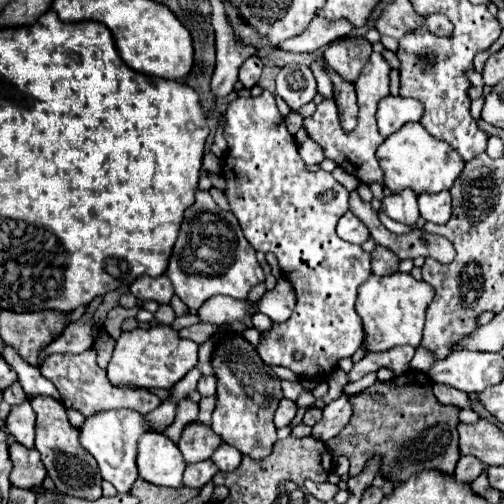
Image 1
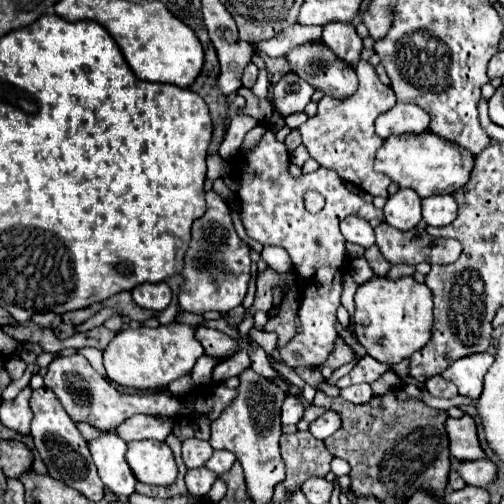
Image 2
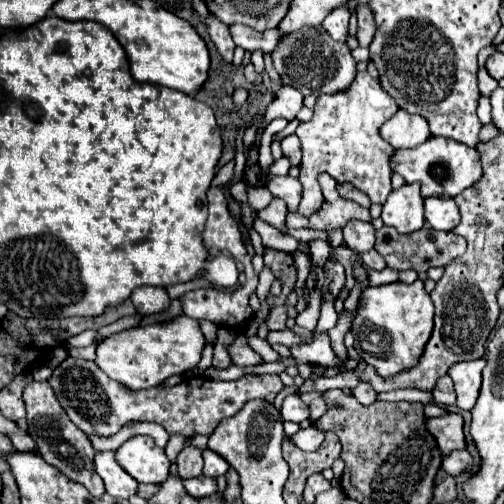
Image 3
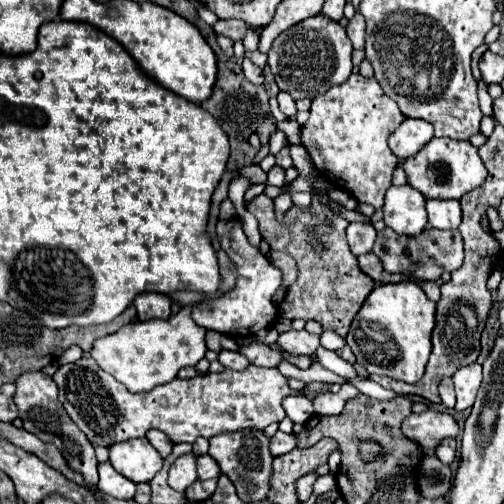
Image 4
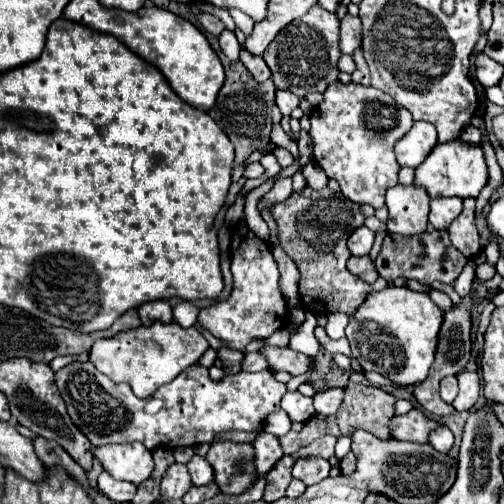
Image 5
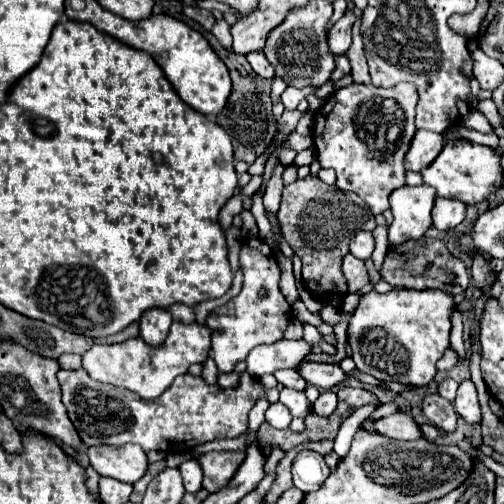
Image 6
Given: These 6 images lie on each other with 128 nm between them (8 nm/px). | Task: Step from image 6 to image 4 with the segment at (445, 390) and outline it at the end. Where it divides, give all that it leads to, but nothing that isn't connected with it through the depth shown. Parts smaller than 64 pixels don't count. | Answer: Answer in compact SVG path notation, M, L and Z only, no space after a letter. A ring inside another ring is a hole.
M444 378L444 380L440 382L440 398L442 398L442 402L444 402L448 408L454 408L456 394L454 394L454 382L452 382L452 378Z

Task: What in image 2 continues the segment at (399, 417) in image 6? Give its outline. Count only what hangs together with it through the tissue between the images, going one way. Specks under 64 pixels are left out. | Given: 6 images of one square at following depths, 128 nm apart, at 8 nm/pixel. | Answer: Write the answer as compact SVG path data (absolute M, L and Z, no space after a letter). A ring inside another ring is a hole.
M470 416L448 418L444 426L446 426L446 432L448 432L450 456L452 458L456 458L456 460L484 458L484 452L480 448L478 436L476 436L476 424Z

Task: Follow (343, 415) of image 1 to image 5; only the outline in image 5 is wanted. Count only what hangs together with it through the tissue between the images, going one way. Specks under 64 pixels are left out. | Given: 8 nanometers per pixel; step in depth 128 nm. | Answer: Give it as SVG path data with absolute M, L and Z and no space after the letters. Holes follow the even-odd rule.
M262 432L252 440L252 446L256 448L256 476L268 474L272 466L282 458L282 448L276 436Z

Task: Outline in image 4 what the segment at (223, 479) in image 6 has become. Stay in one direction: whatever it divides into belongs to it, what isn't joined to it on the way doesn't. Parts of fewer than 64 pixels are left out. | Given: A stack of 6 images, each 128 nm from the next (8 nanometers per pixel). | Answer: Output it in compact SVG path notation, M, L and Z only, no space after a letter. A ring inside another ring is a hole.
M242 430L242 432L232 432L232 434L220 434L220 436L214 436L210 440L208 454L212 454L216 458L222 474L226 474L232 480L238 496L244 502L266 500L266 494L270 492L268 480L272 476L272 456L270 456L268 444L270 444L270 438L264 436L264 432L258 432L258 430Z

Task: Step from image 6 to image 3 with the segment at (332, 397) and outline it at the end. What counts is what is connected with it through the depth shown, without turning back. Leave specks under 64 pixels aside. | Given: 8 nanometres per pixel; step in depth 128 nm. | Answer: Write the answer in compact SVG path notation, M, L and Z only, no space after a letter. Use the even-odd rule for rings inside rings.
M360 382L354 390L352 390L354 398L360 402L360 404L372 404L376 402L376 392L372 390L372 386L368 382ZM318 396L318 398L314 398L312 402L310 402L310 420L312 422L316 422L324 412L328 410L328 404L326 404L326 400L322 398L322 396Z

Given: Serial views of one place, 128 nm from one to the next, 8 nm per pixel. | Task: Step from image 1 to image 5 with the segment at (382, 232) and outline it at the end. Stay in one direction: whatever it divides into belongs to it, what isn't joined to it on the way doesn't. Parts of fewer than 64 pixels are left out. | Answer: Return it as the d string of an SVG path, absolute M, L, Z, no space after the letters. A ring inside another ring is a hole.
M434 230L430 234L420 234L420 236L386 234L384 244L382 244L382 252L374 264L376 264L378 274L388 282L392 282L396 278L414 278L422 284L432 284L438 280L448 286L454 286L454 280L460 276L466 262L468 260L456 248L452 248L448 232Z

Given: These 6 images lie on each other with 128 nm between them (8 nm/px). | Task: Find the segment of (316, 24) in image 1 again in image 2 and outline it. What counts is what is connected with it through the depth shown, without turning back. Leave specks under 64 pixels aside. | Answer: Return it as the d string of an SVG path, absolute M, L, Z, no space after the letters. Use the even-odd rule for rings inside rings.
M294 24L292 28L286 28L284 32L276 34L272 40L262 40L260 44L256 44L256 50L266 56L284 56L294 46L306 44L310 40L316 42L316 40L320 40L320 36L322 36L322 26Z

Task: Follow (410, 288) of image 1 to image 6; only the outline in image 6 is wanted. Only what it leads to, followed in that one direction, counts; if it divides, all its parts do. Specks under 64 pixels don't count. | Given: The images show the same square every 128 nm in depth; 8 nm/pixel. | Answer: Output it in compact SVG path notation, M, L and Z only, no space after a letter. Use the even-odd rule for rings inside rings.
M390 290L386 294L364 294L348 326L356 368L384 382L426 386L438 372L436 362L450 346L450 316L454 308L454 298L440 290Z

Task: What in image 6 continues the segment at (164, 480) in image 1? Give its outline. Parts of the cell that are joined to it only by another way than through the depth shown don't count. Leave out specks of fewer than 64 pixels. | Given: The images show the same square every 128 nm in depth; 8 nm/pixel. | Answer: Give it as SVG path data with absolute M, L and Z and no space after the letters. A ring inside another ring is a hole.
M124 444L124 446L92 446L88 448L90 466L100 474L108 478L116 478L126 484L134 484L140 480L148 468L146 454L136 444Z

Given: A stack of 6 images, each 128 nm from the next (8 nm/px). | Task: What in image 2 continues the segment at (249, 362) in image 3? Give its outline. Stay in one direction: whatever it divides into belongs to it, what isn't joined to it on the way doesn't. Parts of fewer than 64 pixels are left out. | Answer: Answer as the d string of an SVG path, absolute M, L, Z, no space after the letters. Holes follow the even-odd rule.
M200 326L196 330L196 338L200 340L200 344L204 346L204 352L210 356L220 356L220 358L230 358L240 350L240 344L236 340L232 340L230 336L214 330L214 328L206 328Z

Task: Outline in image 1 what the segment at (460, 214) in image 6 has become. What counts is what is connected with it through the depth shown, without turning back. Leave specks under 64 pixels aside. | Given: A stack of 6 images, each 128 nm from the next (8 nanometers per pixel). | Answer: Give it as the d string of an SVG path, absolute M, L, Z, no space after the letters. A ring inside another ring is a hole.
M438 192L438 194L420 194L418 196L418 206L420 206L420 216L426 222L434 224L446 224L452 214L452 202L450 202L450 192Z

